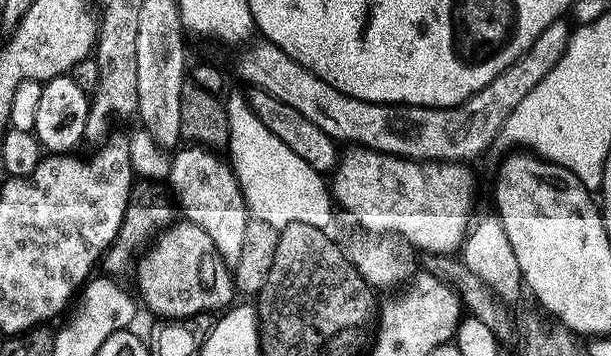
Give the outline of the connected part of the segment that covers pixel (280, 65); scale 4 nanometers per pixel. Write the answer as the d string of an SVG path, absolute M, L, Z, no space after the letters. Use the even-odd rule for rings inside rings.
M554 22L551 27L543 32L538 42L531 47L522 59L519 60L507 72L500 75L494 82L480 88L475 95L473 93L466 103L454 108L426 108L412 105L391 105L368 103L365 100L354 99L353 96L344 95L336 87L330 86L324 80L314 75L308 68L302 66L296 60L290 58L280 47L274 46L265 40L259 42L250 51L240 64L241 78L252 84L251 87L259 91L268 92L272 97L298 110L304 118L308 118L327 136L339 143L350 142L359 147L370 148L373 151L383 152L384 155L398 156L401 159L415 160L429 163L465 163L482 155L500 137L500 132L514 112L522 104L523 99L534 90L535 86L545 80L547 74L558 64L571 40L571 27Z

